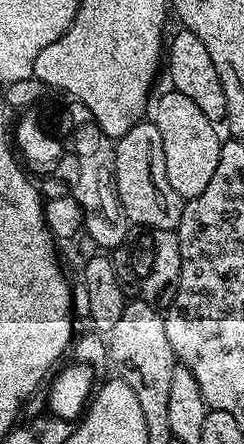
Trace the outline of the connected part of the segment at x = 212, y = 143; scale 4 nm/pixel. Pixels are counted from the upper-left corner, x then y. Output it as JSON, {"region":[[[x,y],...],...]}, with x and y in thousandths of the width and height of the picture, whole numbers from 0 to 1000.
{"region":[[[701,198],[676,203],[676,212],[643,230],[635,223],[615,266],[664,304],[680,399],[738,446],[807,446],[828,432],[844,432],[844,414],[861,414],[861,403],[893,378],[910,311],[885,304],[889,277],[844,270],[844,259],[766,216],[746,216],[746,207]]]}

